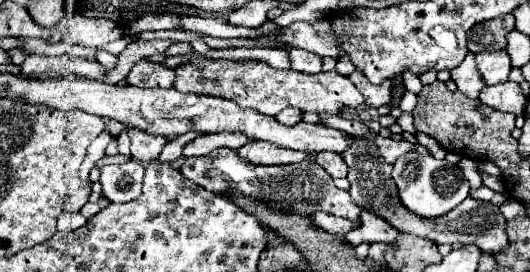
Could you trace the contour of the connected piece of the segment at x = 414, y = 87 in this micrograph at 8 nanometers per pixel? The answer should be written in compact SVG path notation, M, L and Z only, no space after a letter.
M405 71L405 73L401 74L401 77L406 89L418 95L423 87L423 84L421 83L419 77L414 75L410 71Z

